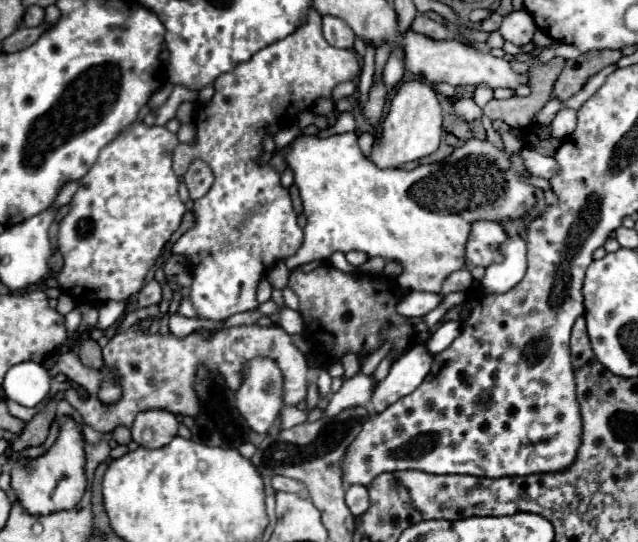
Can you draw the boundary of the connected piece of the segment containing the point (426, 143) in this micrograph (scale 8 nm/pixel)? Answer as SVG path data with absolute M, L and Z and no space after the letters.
M406 80L398 86L394 98L390 100L388 116L382 124L382 134L372 146L370 160L386 170L386 168L400 168L406 162L420 160L428 154L432 154L442 138L442 106L438 102L436 90L432 84L426 84L424 80Z

